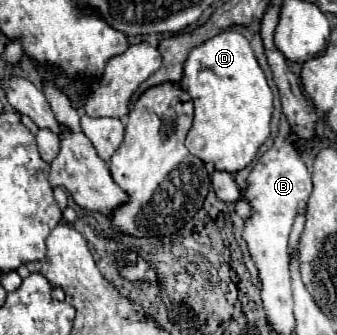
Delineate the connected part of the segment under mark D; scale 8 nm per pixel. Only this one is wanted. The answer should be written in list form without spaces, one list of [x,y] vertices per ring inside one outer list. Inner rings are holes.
[[[225,30],[195,46],[185,62],[181,88],[193,100],[201,100],[195,106],[193,126],[185,140],[187,150],[203,162],[211,162],[217,170],[231,174],[251,164],[271,134],[273,92],[247,38],[235,30]]]

